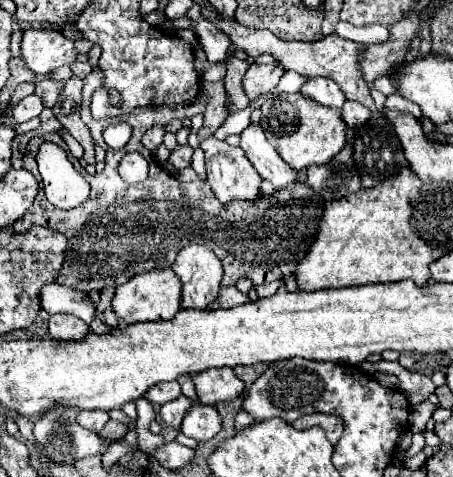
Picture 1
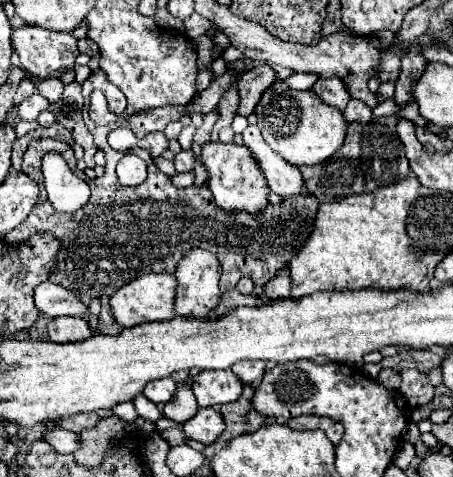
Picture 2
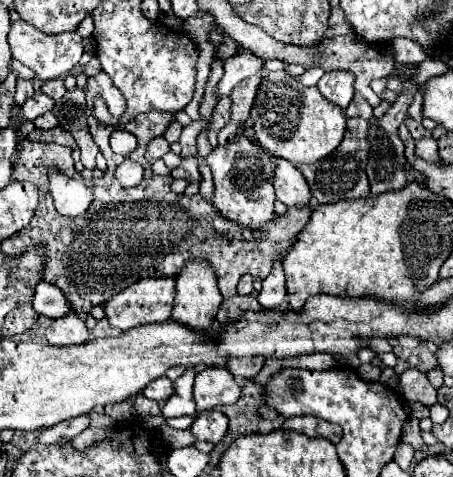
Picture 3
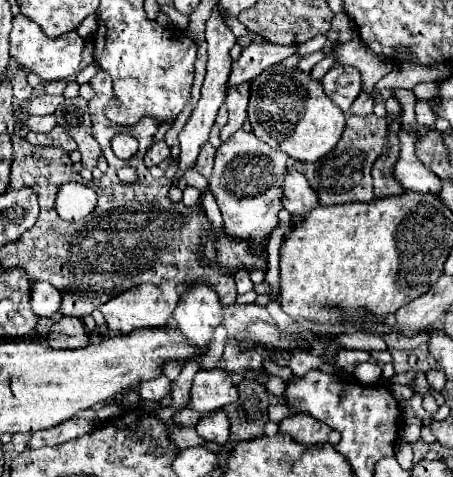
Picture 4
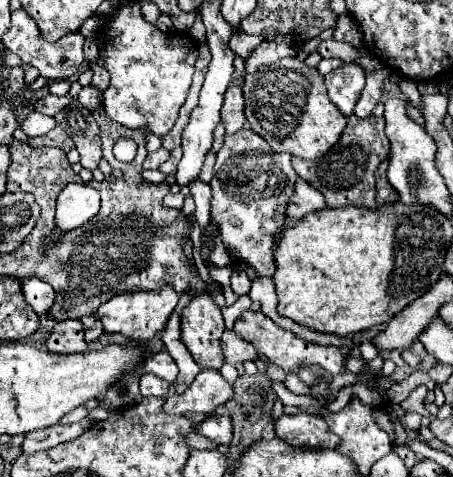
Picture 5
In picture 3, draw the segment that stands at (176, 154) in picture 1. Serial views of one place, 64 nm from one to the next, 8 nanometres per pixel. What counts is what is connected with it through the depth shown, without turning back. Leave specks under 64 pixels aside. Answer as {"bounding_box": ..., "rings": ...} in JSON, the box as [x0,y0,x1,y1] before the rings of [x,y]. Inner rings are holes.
{"bounding_box":[172,158,202,182],"rings":[[[182,158],[182,164],[172,170],[172,178],[184,178],[186,182],[200,182],[202,176],[200,176],[200,170],[198,170],[198,162],[196,158]]]}

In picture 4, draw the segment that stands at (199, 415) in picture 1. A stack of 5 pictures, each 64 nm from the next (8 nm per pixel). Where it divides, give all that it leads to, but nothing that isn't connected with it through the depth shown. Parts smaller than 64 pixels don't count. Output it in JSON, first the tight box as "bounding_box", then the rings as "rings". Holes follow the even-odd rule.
{"bounding_box":[196,410,230,444],"rings":[[[222,410],[210,412],[208,416],[200,418],[200,422],[196,424],[196,432],[208,442],[226,444],[228,434],[230,434],[230,420]]]}

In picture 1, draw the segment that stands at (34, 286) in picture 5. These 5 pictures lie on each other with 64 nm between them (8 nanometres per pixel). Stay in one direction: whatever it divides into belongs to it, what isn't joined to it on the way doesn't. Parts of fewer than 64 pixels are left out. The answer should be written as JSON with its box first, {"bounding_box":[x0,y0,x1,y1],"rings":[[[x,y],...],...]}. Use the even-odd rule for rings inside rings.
{"bounding_box":[40,282,96,322],"rings":[[[56,282],[46,284],[40,288],[40,306],[42,310],[46,310],[48,314],[72,314],[78,316],[86,322],[92,322],[92,318],[96,316],[96,308],[90,302],[90,298],[74,288],[66,288],[60,286]]]}

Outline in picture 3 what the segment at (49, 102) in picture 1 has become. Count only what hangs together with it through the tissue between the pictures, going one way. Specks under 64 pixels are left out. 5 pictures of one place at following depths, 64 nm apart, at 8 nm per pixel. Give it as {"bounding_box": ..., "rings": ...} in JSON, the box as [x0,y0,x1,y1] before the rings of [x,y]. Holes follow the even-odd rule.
{"bounding_box":[42,80,64,98],"rings":[[[50,80],[50,82],[44,82],[42,84],[42,92],[44,94],[48,94],[48,96],[52,96],[52,98],[62,98],[64,96],[64,80]]]}

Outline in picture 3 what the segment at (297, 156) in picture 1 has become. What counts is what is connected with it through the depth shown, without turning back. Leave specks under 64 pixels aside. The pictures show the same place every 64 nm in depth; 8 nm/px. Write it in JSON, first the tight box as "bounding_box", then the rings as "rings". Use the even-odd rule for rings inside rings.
{"bounding_box":[250,70,346,166],"rings":[[[286,70],[268,72],[258,86],[250,118],[254,120],[256,140],[274,156],[290,160],[294,166],[312,164],[338,148],[346,132],[346,114],[326,100],[316,86],[296,86],[300,82]]]}

